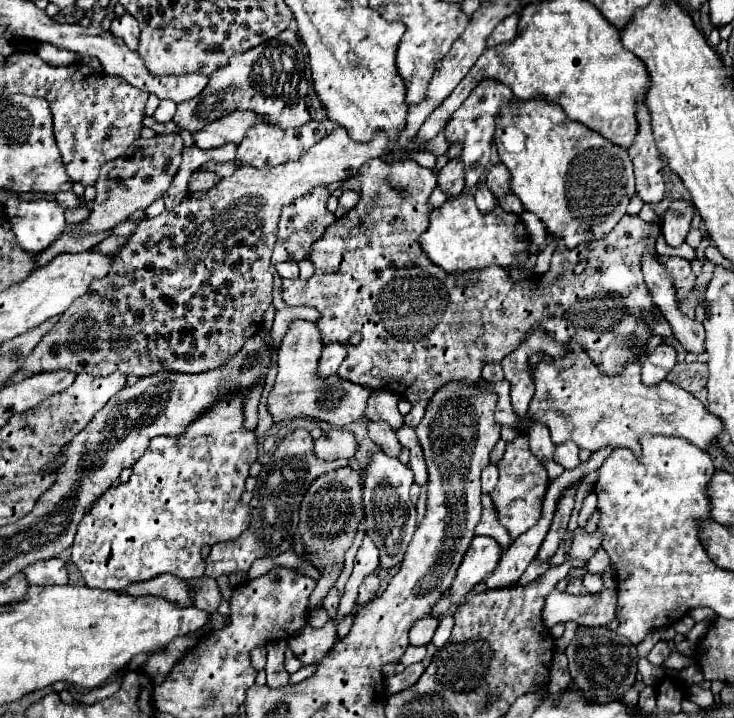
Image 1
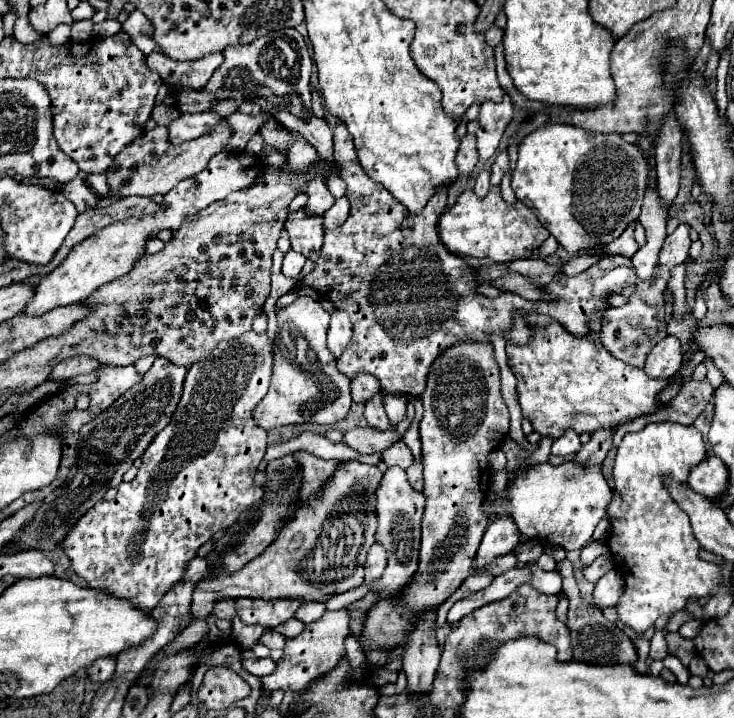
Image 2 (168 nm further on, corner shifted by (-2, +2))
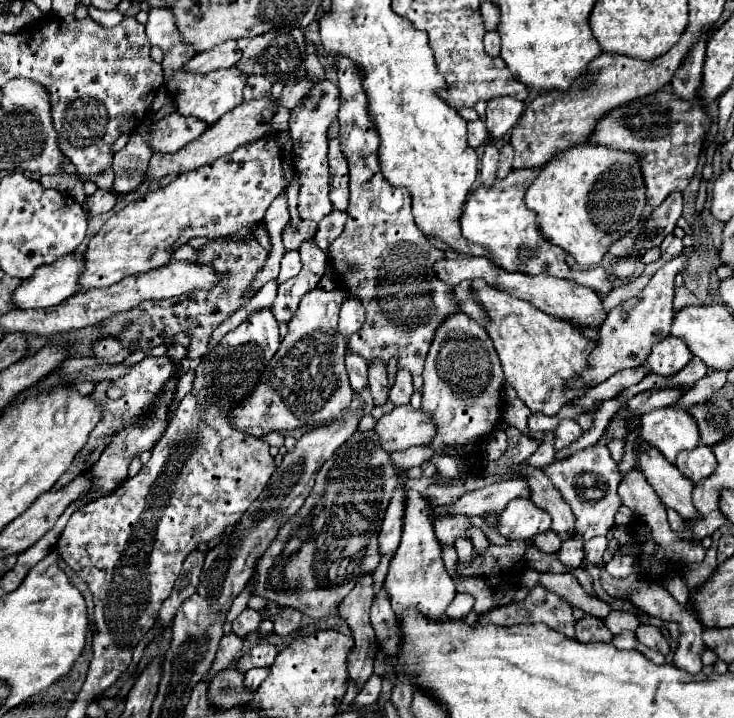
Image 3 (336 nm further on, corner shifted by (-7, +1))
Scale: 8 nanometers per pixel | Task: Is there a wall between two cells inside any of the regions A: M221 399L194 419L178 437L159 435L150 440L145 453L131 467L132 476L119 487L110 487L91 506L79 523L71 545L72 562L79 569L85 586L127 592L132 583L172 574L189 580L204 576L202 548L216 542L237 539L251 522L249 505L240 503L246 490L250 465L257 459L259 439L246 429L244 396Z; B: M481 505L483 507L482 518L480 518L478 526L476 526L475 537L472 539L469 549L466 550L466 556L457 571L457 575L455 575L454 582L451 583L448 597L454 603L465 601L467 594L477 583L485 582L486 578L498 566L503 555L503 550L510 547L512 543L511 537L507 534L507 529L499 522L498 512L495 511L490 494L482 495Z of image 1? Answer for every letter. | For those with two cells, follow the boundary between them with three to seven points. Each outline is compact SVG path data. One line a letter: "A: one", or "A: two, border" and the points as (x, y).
A: one
B: two, border (475, 536), (492, 536), (499, 543), (502, 550)

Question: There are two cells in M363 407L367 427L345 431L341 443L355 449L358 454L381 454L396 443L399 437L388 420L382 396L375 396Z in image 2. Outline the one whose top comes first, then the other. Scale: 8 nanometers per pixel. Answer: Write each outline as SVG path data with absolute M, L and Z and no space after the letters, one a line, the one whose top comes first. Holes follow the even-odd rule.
M375 396L373 400L363 404L364 418L366 418L367 426L376 429L377 432L387 432L392 428L391 421L388 420L384 407L382 396Z
M369 426L355 427L355 429L345 431L343 438L341 443L355 449L358 454L381 454L399 439L394 427L388 429L387 432L377 432Z

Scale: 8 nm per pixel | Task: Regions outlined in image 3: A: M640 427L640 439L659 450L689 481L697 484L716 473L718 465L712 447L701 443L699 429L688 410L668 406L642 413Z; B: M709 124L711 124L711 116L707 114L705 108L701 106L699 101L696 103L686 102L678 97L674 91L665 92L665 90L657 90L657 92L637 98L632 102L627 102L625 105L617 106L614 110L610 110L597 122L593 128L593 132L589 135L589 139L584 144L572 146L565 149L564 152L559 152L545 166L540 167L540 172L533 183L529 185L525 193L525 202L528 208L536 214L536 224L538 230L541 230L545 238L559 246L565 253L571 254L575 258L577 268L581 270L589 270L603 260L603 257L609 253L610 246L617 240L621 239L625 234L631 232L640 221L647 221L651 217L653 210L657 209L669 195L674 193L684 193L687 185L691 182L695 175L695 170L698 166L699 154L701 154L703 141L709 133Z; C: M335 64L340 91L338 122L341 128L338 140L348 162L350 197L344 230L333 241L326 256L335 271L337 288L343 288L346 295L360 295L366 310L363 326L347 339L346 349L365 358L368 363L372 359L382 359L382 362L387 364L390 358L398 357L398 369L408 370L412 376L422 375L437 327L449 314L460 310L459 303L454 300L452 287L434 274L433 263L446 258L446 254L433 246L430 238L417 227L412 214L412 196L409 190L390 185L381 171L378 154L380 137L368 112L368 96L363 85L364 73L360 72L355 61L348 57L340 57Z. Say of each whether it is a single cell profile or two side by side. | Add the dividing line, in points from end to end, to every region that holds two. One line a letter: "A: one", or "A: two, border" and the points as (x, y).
A: two, border (700, 443), (692, 449), (682, 449), (673, 459), (674, 462)
B: two, border (586, 143), (626, 150), (637, 158), (645, 196), (640, 220)
C: one

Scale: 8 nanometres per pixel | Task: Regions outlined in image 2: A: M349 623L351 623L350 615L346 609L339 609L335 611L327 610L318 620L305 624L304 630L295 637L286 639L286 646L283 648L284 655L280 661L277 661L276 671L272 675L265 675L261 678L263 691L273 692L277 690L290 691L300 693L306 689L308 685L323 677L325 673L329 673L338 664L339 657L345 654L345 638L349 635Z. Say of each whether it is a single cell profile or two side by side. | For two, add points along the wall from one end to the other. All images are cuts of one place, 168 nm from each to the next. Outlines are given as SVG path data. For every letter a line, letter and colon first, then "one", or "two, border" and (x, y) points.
A: one

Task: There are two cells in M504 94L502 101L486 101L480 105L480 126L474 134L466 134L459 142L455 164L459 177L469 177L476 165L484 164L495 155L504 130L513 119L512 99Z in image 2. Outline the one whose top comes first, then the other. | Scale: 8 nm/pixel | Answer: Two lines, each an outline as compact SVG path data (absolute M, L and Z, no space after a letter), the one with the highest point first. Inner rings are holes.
M505 92L500 102L486 101L480 105L480 113L477 117L480 126L474 133L479 164L486 163L490 157L495 155L504 130L514 117L515 107L508 94Z
M466 134L459 142L459 149L455 157L459 177L469 177L478 163L475 134Z

